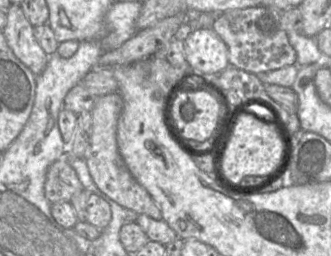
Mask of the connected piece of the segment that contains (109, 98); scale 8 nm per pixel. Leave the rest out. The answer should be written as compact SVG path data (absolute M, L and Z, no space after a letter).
M117 92L101 96L91 110L92 125L89 147L84 157L95 185L110 199L137 214L162 220L162 213L150 194L135 180L124 163L117 145L117 124L123 108L123 99Z

